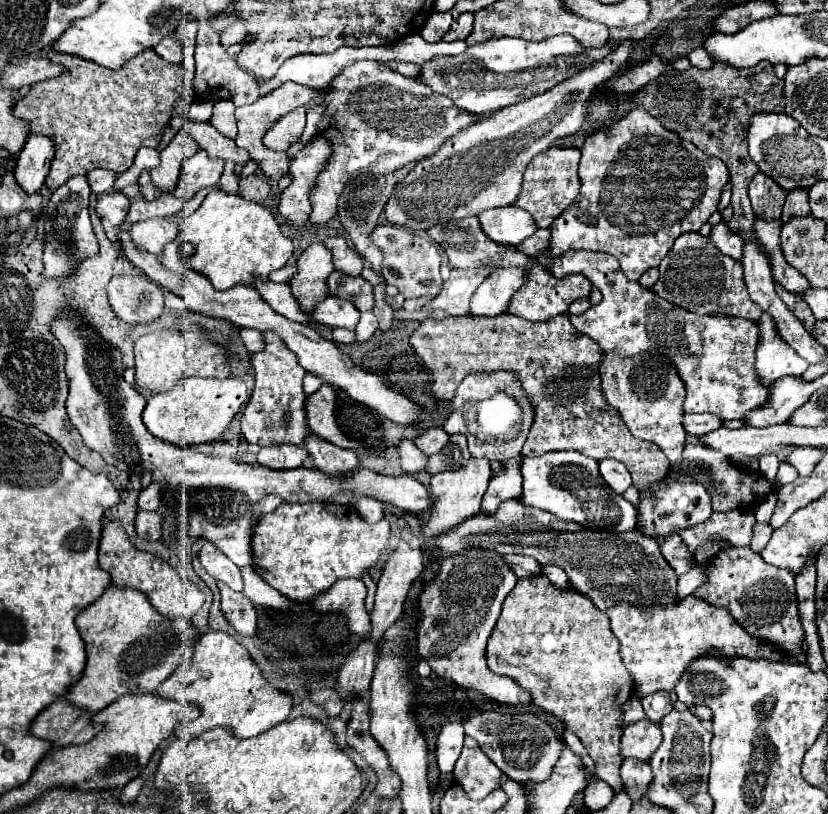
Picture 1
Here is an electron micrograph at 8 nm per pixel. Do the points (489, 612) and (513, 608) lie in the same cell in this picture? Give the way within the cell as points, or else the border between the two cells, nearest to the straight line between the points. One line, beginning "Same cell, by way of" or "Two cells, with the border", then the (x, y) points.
Two cells, with the border (518, 578), (514, 590), (510, 591), (505, 602), (502, 603), (500, 618), (487, 642), (486, 657), (489, 667)

